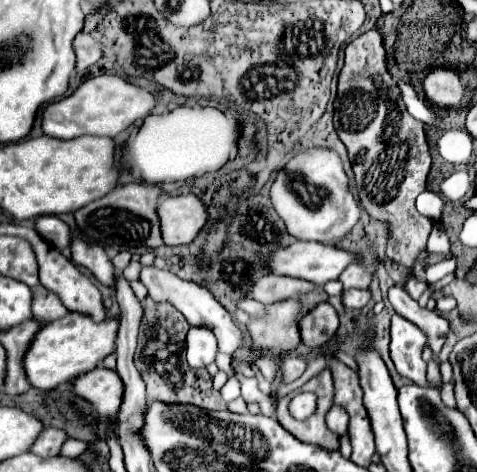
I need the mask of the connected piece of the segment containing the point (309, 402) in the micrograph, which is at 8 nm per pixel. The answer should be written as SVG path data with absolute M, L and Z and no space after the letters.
M312 393L295 396L289 404L289 412L293 418L304 420L312 415L317 407L317 397Z

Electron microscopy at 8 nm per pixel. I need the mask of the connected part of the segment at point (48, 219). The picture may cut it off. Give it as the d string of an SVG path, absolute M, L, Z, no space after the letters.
M41 216L35 220L35 230L53 246L69 246L69 226L57 216Z

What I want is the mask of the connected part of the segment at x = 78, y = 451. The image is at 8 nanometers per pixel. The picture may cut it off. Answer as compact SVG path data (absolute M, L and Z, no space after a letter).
M67 440L63 444L63 448L61 448L61 454L65 454L65 456L81 456L83 452L87 452L87 448L89 448L89 444L83 442L83 440Z

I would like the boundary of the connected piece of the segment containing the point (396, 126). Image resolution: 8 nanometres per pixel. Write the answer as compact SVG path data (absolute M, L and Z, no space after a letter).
M377 30L357 36L345 48L345 66L339 74L339 92L333 104L333 124L349 152L359 202L373 220L387 224L387 258L411 268L431 232L431 220L415 208L415 198L427 188L431 152L423 124L407 114L401 90L387 72L385 48Z

